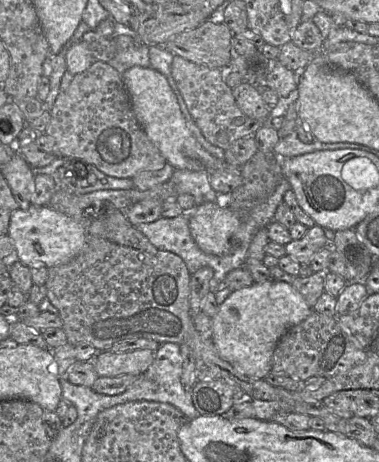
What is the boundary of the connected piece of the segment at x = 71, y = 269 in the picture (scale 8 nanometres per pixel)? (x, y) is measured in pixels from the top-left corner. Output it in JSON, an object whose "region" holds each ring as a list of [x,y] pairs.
{"region":[[[56,190],[55,193],[52,195],[48,204],[49,207],[67,215],[68,217],[72,218],[73,220],[81,224],[86,231],[86,241],[80,253],[77,256],[75,256],[73,259],[71,259],[70,261],[64,264],[60,264],[60,265],[48,268],[48,275],[47,275],[48,277],[45,283],[46,297],[49,299],[51,304],[58,310],[58,315],[63,323],[62,329],[64,330],[66,334],[66,339],[68,343],[70,343],[73,346],[79,343],[90,344],[98,352],[107,351],[114,344],[124,341],[124,340],[137,340],[141,338],[153,340],[153,341],[158,342],[159,344],[164,344],[164,343],[177,343],[179,345],[187,344],[191,348],[194,358],[195,358],[196,377],[197,377],[198,382],[211,381],[211,380],[216,380],[216,379],[225,380],[226,382],[230,384],[239,386],[248,396],[250,396],[250,398],[266,400],[266,401],[286,402],[288,405],[290,405],[290,407],[292,407],[292,412],[319,417],[323,420],[327,431],[345,435],[346,423],[349,419],[342,418],[338,416],[337,414],[335,414],[334,411],[330,409],[329,407],[327,407],[323,401],[318,401],[318,400],[306,401],[302,399],[298,394],[293,393],[293,391],[286,390],[282,387],[273,386],[269,384],[268,382],[266,382],[264,379],[255,379],[247,375],[244,375],[240,373],[238,370],[236,370],[229,362],[222,359],[219,356],[218,351],[216,350],[213,341],[203,339],[201,335],[199,334],[199,332],[195,329],[194,319],[192,319],[190,315],[190,304],[189,304],[189,295],[190,295],[189,284],[190,284],[191,275],[184,261],[178,255],[172,252],[159,250],[155,246],[153,246],[150,243],[150,241],[128,221],[124,213],[121,210],[115,208],[110,202],[83,199],[80,197],[80,195],[82,194],[75,194],[73,192],[69,192],[66,190]]]}

